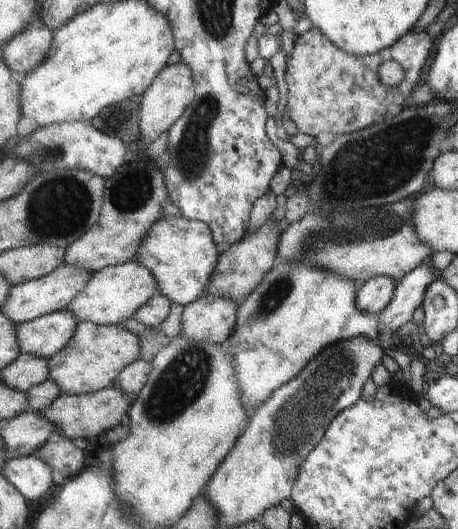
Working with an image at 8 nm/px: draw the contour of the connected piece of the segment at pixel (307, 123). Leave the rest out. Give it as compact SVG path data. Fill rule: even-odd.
M311 27L305 34L296 35L291 55L286 58L284 81L287 85L287 100L284 112L299 133L313 138L323 132L342 135L364 129L367 124L379 121L389 105L407 104L429 50L432 50L433 40L425 31L409 32L381 52L349 56L331 44L322 32ZM389 60L397 62L404 74L402 81L395 87L381 84L377 74L377 68Z

